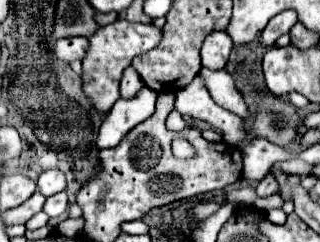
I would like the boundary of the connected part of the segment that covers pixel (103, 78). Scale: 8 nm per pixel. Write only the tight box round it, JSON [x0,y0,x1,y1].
[83,20,163,114]

